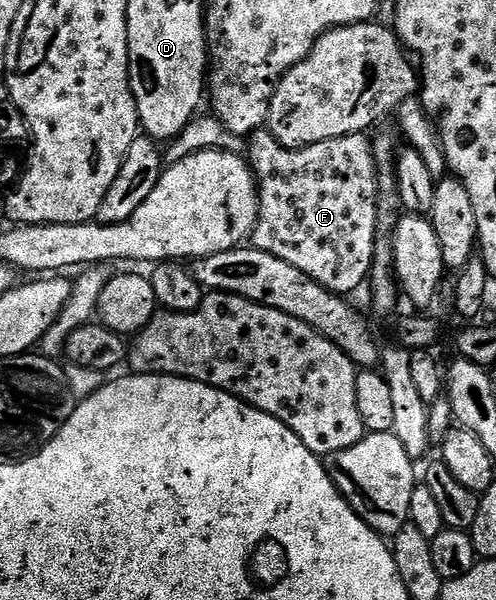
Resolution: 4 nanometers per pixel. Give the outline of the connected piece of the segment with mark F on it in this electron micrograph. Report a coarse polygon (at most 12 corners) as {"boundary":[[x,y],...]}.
{"boundary":[[252,132],[251,246],[335,295],[378,250],[373,140]]}

